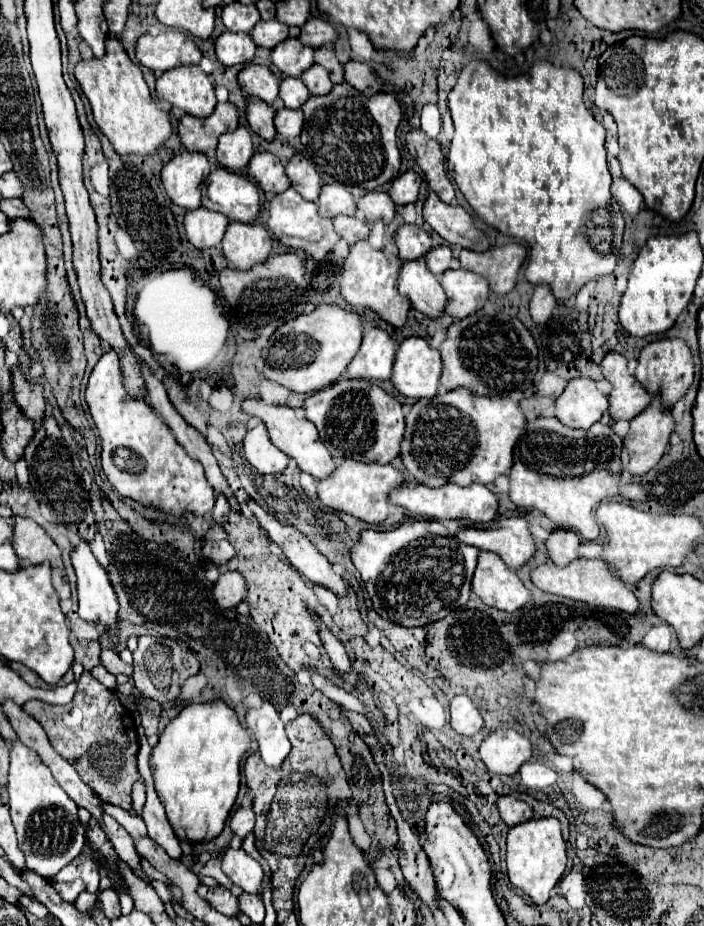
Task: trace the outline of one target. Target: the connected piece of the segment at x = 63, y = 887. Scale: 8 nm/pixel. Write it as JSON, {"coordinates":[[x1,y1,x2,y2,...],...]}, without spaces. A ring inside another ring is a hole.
{"coordinates":[[74,880,74,882,52,882,52,886,60,894,60,898,64,902,70,902,70,904,74,904,78,894,84,890,84,884,80,884,80,880]]}

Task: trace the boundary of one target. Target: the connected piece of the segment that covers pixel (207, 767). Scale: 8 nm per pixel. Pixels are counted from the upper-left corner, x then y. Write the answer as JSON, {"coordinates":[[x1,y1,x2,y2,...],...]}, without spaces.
{"coordinates":[[222,700,206,704,188,704,174,720,170,720,170,724,160,734,158,744,152,748,150,768,158,798,166,808,166,818,172,824,178,840,188,840,192,844,208,842,222,832,224,822,238,796,240,760,248,748,250,748,248,730,238,722,236,712,228,708]]}

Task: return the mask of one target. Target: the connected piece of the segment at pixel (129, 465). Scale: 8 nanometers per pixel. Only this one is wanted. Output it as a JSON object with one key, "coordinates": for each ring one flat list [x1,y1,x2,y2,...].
{"coordinates":[[106,352,94,366,86,386,86,404,102,440,102,470,122,496,174,516,184,512,204,516,214,508,216,496,200,464,176,444,172,430,144,400,136,402,126,394,116,352]]}

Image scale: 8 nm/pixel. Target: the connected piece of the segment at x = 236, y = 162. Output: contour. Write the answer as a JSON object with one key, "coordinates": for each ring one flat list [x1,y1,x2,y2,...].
{"coordinates":[[238,126,236,130,220,136,220,142,216,148,216,158,224,168,238,172,240,168,248,166,252,154,254,154,252,138,244,126]]}

